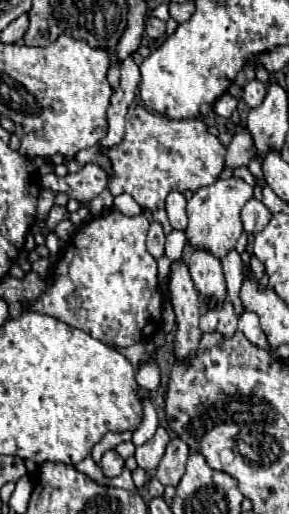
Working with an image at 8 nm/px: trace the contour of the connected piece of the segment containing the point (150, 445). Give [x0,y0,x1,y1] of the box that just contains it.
[134,426,170,472]

